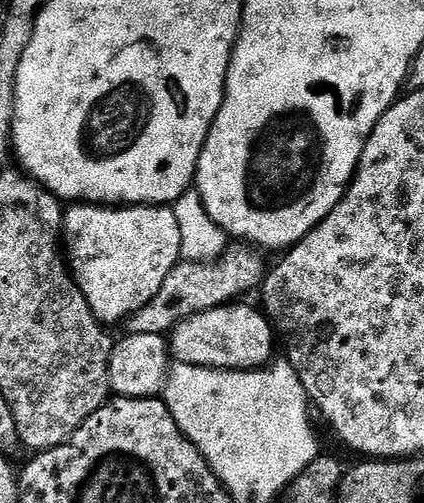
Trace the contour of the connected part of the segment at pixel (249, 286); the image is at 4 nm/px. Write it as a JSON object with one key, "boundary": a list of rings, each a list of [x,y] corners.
{"boundary":[[[229,246],[224,249],[217,260],[190,264],[177,264],[170,274],[166,274],[166,282],[158,289],[158,294],[142,310],[129,316],[126,321],[127,335],[158,334],[164,336],[180,325],[183,320],[191,316],[202,314],[206,310],[220,308],[223,304],[230,304],[241,299],[243,292],[252,292],[261,287],[266,275],[264,260],[259,251],[248,246]]]}

